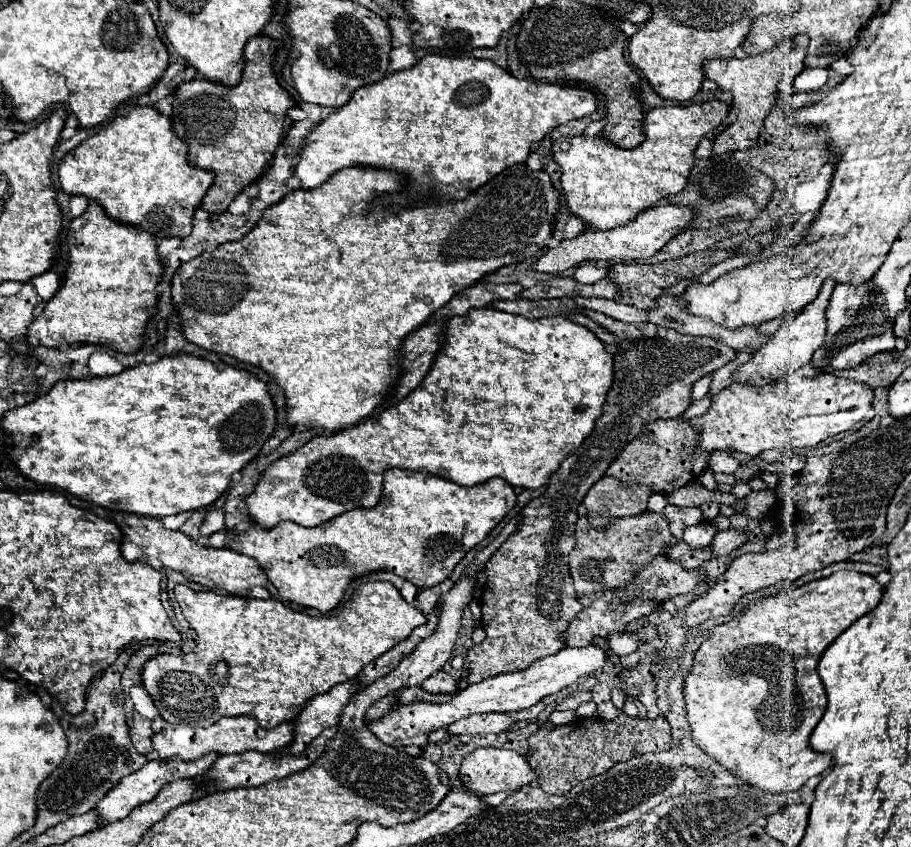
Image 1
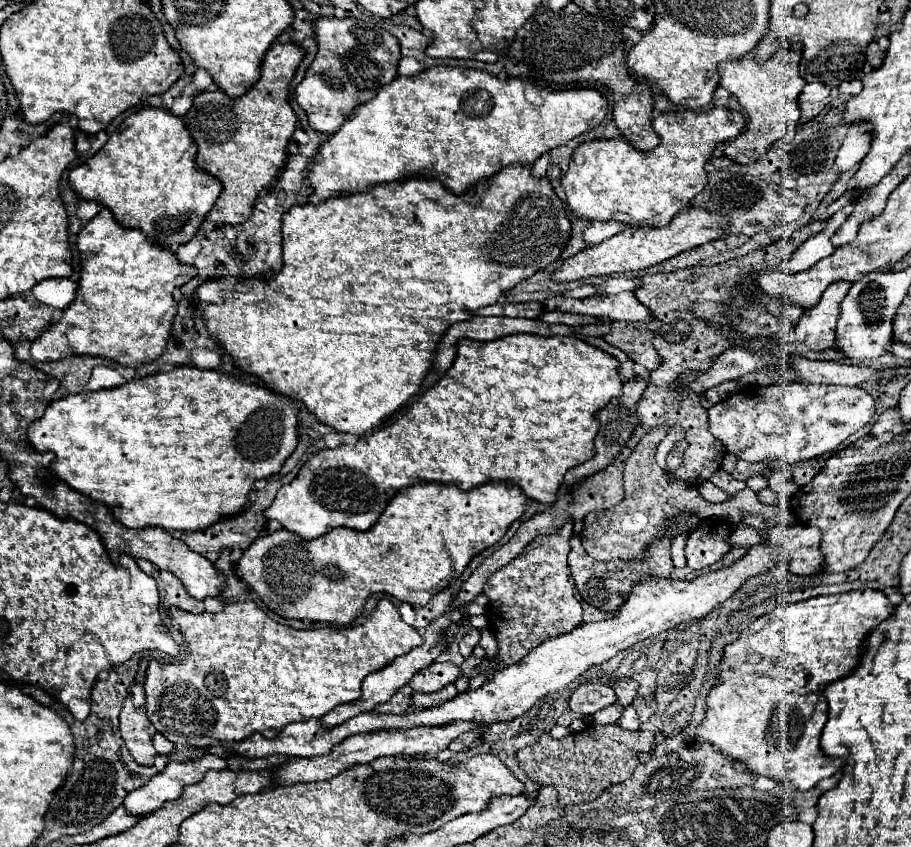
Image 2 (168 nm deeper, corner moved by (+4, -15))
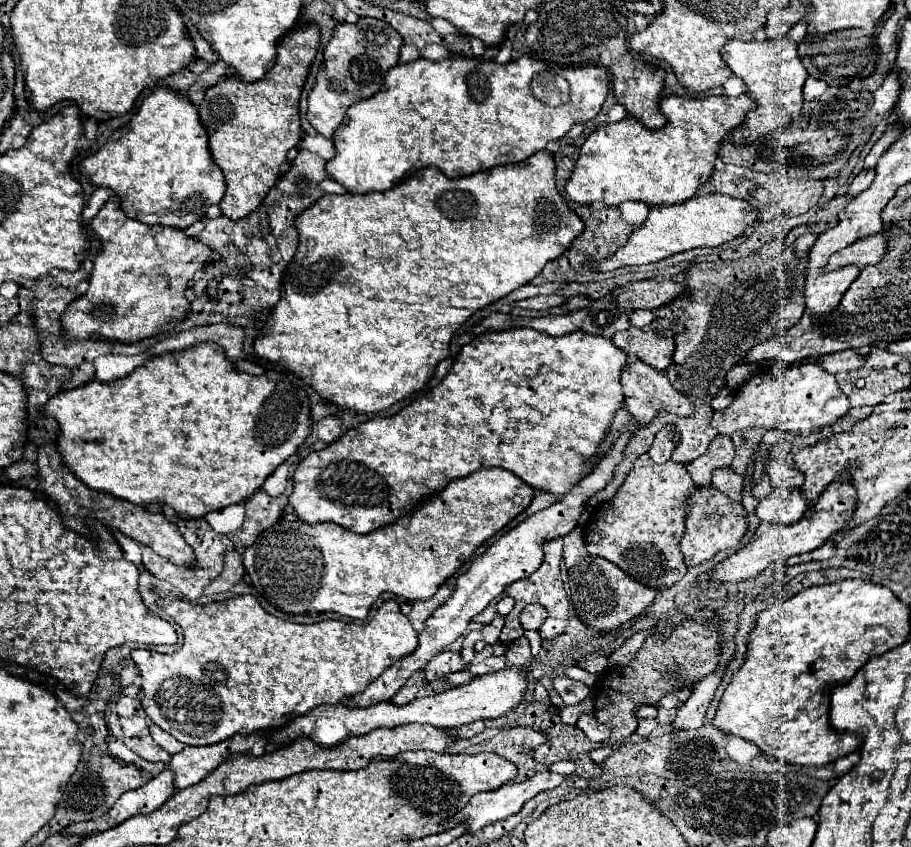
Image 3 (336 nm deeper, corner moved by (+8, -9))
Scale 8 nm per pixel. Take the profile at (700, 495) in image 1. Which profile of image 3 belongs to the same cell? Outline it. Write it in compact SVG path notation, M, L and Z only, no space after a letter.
M574 528L570 534L564 536L564 562L568 568L568 584L574 610L578 618L594 630L614 630L622 626L624 622L644 612L644 608L650 606L658 594L656 588L644 586L638 580L630 578L630 574L614 566L610 560L590 556L580 528Z

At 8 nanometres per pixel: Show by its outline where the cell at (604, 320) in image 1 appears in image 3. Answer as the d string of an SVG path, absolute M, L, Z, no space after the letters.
M630 326L624 332L616 332L612 342L628 356L640 358L654 370L666 370L674 352L674 338L658 338L652 330Z

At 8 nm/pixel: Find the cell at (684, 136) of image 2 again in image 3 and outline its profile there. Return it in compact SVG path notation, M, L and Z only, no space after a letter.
M748 94L736 98L668 96L660 104L660 112L666 116L666 124L660 130L646 130L632 116L626 116L616 124L594 130L586 138L574 172L566 182L570 200L606 206L620 206L622 202L634 200L652 208L686 202L712 176L718 144L754 110Z

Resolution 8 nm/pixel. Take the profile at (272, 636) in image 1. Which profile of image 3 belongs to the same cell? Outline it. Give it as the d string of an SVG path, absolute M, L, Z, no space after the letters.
M164 594L156 604L184 628L184 644L174 654L132 650L132 660L138 664L142 676L142 706L156 726L188 746L216 744L234 734L246 736L276 730L314 706L342 704L346 698L364 692L392 662L412 654L418 646L418 634L400 612L396 600L386 600L370 622L322 620L316 624L296 624L276 618L264 612L250 594L204 606Z

